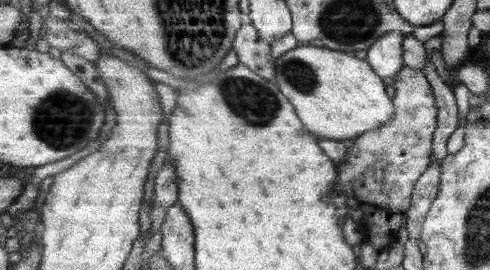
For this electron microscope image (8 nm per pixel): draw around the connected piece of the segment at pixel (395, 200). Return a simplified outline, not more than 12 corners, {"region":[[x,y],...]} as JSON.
{"region":[[427,75],[394,77],[396,117],[360,135],[338,185],[381,253],[432,165],[440,107]]}

